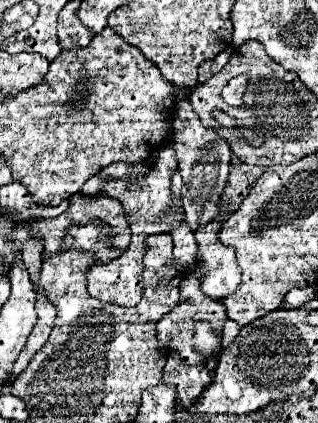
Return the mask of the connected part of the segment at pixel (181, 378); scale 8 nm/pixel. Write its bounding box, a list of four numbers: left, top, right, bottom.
[164,352,212,406]

